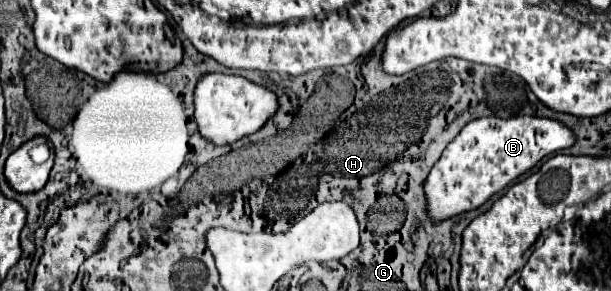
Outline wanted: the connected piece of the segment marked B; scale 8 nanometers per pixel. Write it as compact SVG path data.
M481 117L463 127L463 131L445 147L443 155L431 169L431 173L425 179L425 213L431 223L441 223L445 219L451 219L455 215L479 209L483 203L489 201L491 195L505 189L511 181L515 181L519 175L535 167L537 161L541 161L545 155L551 155L555 151L567 149L573 145L575 137L573 133L559 121L543 119L543 117L511 117L511 119L499 119L499 117Z

